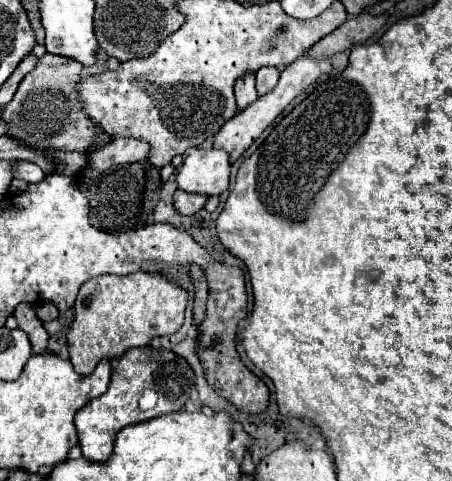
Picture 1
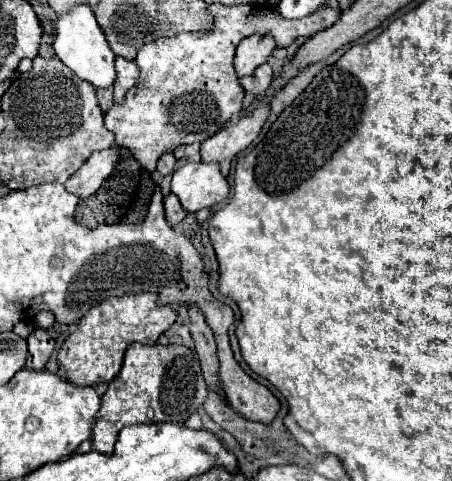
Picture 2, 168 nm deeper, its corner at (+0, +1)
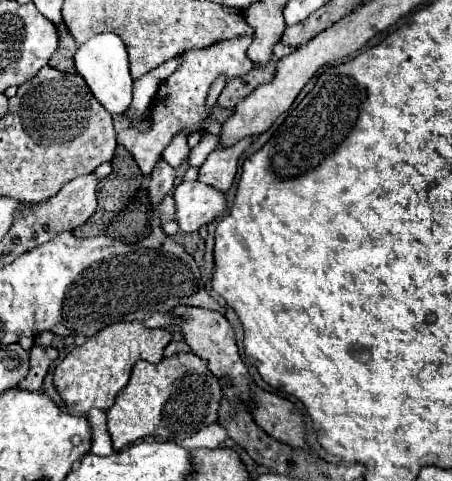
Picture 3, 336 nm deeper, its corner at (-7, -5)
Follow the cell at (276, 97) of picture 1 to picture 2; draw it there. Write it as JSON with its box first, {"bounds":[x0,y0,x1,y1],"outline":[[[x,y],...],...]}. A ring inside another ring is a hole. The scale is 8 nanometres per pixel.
{"bounds":[201,104,269,176],"outline":[[[261,104],[259,108],[255,108],[253,114],[241,116],[237,124],[231,124],[213,134],[209,140],[201,144],[203,162],[217,162],[221,166],[223,176],[227,176],[231,160],[259,136],[267,116],[269,116],[269,106]]]}

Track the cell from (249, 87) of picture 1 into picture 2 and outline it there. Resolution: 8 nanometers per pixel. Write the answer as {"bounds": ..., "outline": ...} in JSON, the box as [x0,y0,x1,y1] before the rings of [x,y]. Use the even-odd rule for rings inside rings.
{"bounds":[235,36,273,76],"outline":[[[247,36],[245,40],[241,40],[235,54],[237,76],[251,76],[257,66],[267,62],[273,48],[273,36]]]}

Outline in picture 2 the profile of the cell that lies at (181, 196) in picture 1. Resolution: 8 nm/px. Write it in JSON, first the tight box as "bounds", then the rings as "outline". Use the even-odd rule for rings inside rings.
{"bounds":[163,194,187,226],"outline":[[[175,194],[165,196],[163,206],[165,206],[165,218],[167,218],[167,222],[173,224],[173,226],[187,216],[187,212],[183,212],[183,208],[181,208],[181,204],[179,204],[179,200],[177,200]]]}

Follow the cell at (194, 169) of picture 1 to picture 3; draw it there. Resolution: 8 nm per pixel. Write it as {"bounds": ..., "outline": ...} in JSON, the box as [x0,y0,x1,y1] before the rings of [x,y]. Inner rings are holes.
{"bounds":[174,180,226,232],"outline":[[[200,180],[182,182],[174,190],[176,218],[182,232],[194,232],[226,210],[226,194]]]}

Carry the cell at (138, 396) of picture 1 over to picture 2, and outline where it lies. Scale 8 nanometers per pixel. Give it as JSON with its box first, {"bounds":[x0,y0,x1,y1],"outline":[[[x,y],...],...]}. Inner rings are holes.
{"bounds":[93,344,209,454],"outline":[[[131,344],[125,352],[121,372],[109,382],[107,392],[101,398],[101,408],[95,416],[93,426],[93,450],[101,454],[111,454],[117,434],[131,424],[155,424],[173,422],[185,424],[191,414],[199,410],[205,402],[209,390],[203,380],[199,360],[187,346],[143,346]]]}

